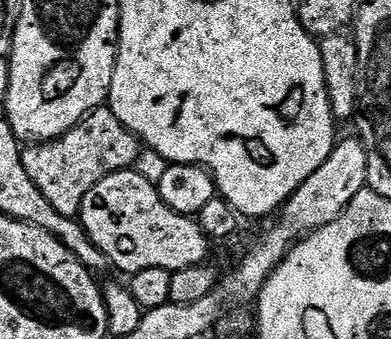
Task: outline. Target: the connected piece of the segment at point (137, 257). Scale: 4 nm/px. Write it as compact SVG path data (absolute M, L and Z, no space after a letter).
M135 168L124 169L120 173L102 179L86 195L80 208L79 222L88 233L88 238L108 256L113 266L117 265L125 275L142 271L146 267L162 267L178 270L205 264L210 238L204 233L199 220L184 217L166 205L159 188L148 177L136 173Z

